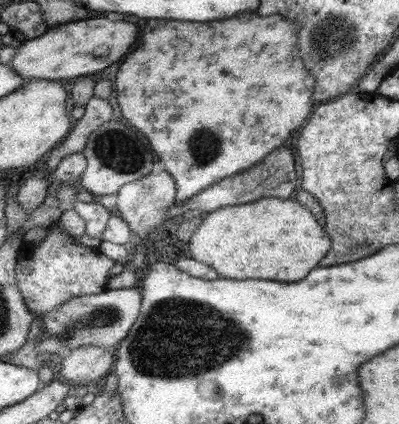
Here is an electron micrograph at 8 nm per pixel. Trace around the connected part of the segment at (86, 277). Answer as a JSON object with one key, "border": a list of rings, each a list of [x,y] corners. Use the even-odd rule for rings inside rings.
{"border":[[[59,222],[47,230],[43,242],[23,244],[16,266],[21,294],[34,318],[59,307],[71,298],[102,293],[107,288],[109,270],[115,264],[113,259],[101,254],[98,249],[77,244],[75,237],[69,236],[60,228]]]}

